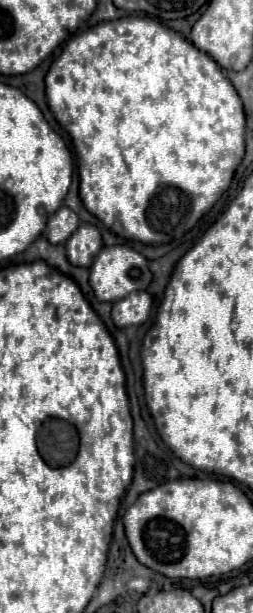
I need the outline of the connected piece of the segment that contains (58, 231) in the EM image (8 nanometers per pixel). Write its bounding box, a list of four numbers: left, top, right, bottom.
[45,207,79,245]

